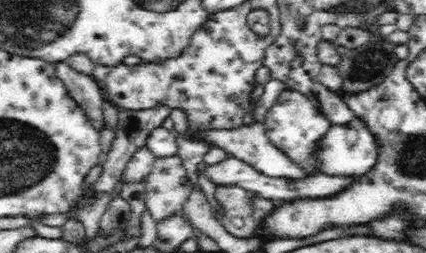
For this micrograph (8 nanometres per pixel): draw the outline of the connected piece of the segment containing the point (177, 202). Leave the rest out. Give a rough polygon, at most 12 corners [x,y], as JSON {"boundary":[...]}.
{"boundary":[[177,155],[156,158],[146,177],[155,221],[184,209],[193,187]]}

